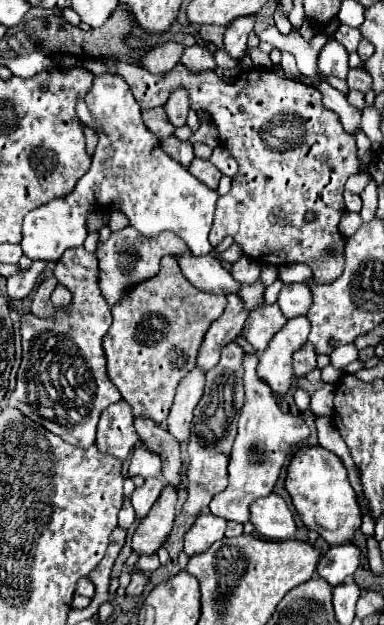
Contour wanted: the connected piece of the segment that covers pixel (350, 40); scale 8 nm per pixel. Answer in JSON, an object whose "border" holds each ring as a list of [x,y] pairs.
{"border":[[[340,25],[338,31],[334,33],[334,39],[340,41],[340,43],[346,47],[348,53],[352,53],[352,51],[356,51],[356,47],[358,47],[358,43],[360,43],[362,37],[360,37],[360,31],[358,31],[358,29],[346,25]]]}

